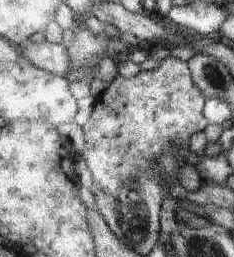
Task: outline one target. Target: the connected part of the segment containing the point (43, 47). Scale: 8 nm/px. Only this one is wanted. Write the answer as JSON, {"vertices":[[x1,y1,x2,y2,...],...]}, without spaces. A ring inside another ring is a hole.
{"vertices":[[45,39,43,42,26,41,21,46,21,51,35,66,47,72,68,76,71,70,71,52,67,52,67,46,63,43,52,43]]}

